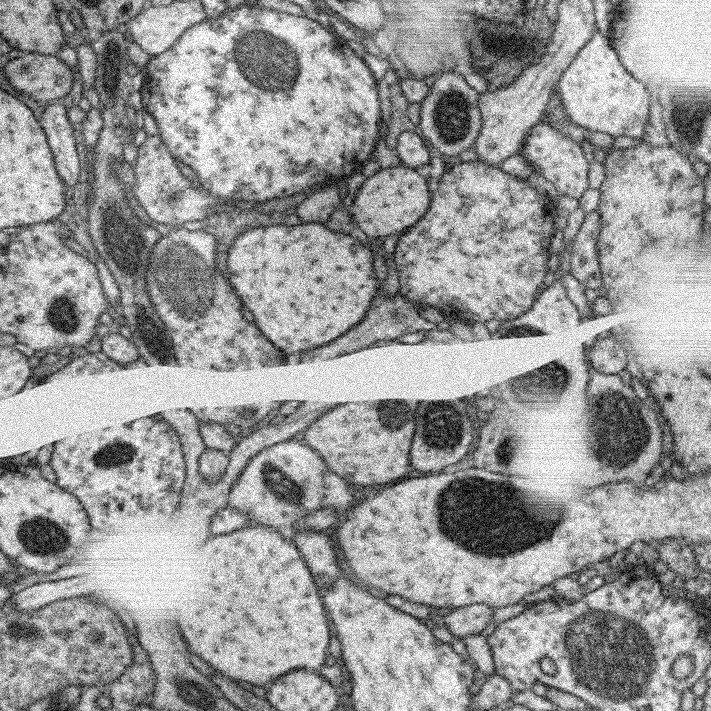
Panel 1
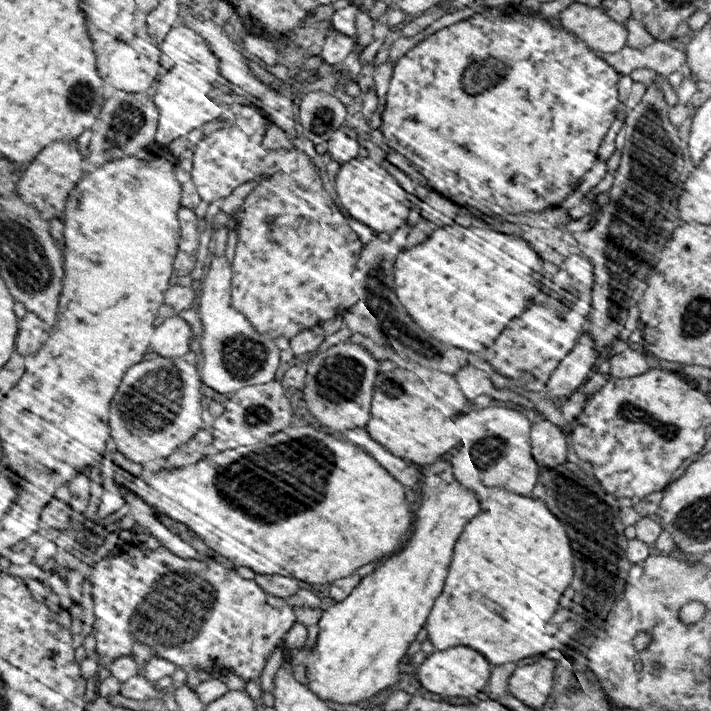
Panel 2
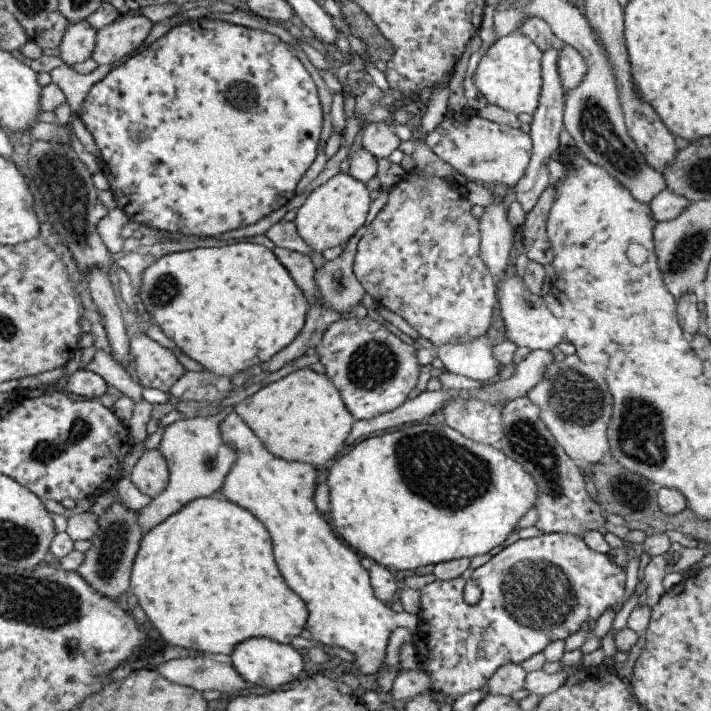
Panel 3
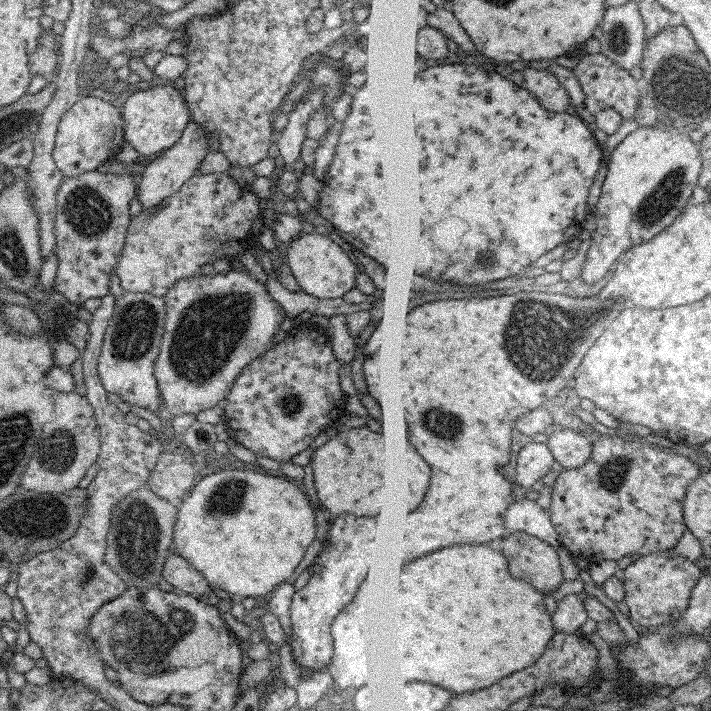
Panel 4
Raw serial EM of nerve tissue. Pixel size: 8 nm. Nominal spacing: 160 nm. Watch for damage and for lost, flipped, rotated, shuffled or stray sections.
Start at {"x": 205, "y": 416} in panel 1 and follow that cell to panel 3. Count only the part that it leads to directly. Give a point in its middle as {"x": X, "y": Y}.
{"x": 157, "y": 367}

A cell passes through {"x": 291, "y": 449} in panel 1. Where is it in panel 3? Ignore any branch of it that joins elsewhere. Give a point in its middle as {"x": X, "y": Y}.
{"x": 198, "y": 459}

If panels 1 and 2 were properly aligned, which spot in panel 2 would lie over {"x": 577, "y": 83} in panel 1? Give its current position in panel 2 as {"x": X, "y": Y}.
{"x": 190, "y": 64}

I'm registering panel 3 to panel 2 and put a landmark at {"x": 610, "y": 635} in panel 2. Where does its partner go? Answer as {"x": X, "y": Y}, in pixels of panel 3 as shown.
{"x": 93, "y": 645}

